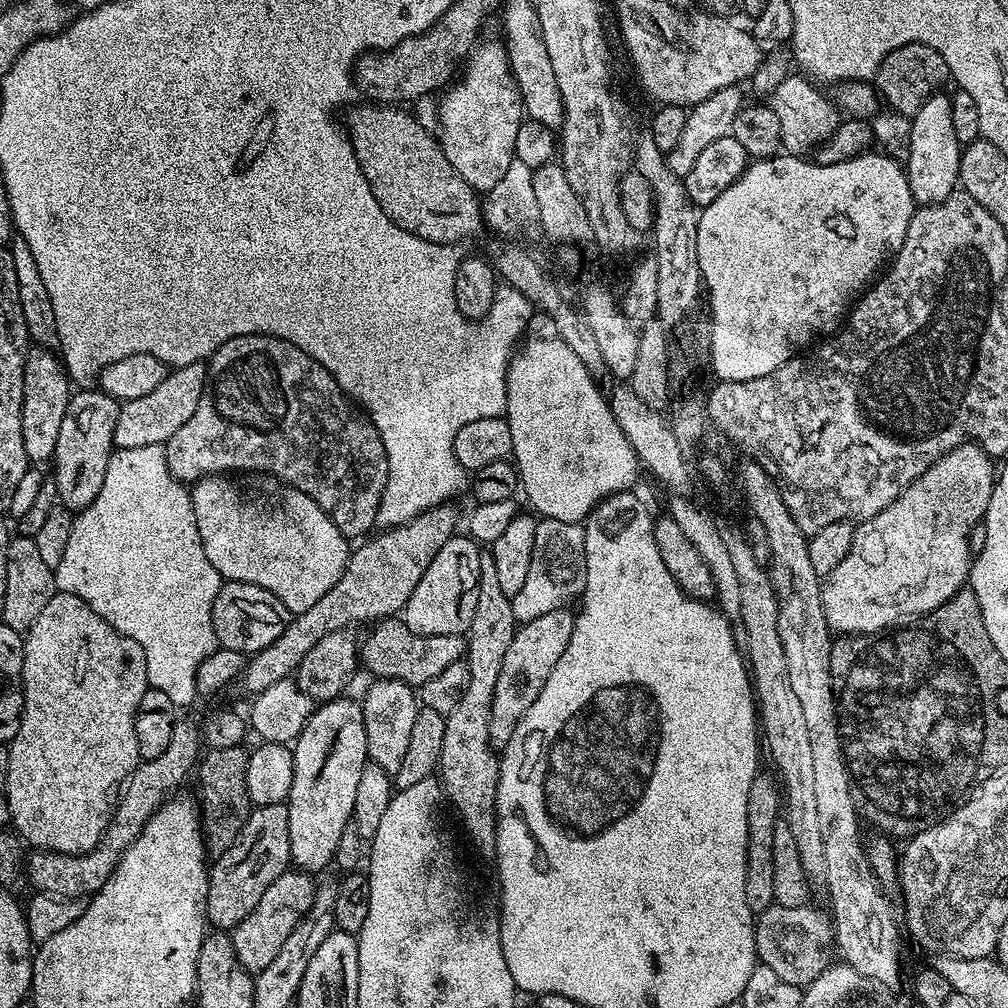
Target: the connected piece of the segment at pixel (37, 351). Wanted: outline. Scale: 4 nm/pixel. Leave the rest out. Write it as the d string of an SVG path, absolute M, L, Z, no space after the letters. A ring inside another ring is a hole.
M39 346L29 347L24 363L22 382L22 446L29 461L52 460L54 446L58 446L58 434L62 427L62 417L70 395L70 381L61 357L55 351Z

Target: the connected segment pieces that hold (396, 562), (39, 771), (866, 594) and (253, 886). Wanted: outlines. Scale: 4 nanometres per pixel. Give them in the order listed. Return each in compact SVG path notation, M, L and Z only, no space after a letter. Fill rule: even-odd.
M452 502L439 504L408 524L365 539L361 543L365 544L349 555L342 578L338 578L338 582L334 582L334 586L326 590L326 594L322 594L310 610L295 613L294 618L289 619L286 630L270 642L270 646L247 657L242 669L245 690L249 694L257 694L272 683L291 677L300 668L302 658L306 658L310 649L317 642L322 642L326 634L334 634L343 628L351 629L356 626L352 624L360 624L363 620L379 622L403 613L410 594L414 594L414 586L418 586L418 582L422 582L422 574L426 574L426 566L434 562L434 554L438 554L438 550L457 535L456 523L460 516L456 513L456 506Z
M57 591L24 636L22 674L24 713L18 734L8 748L10 824L15 835L25 845L33 844L33 849L80 856L104 837L122 789L142 760L138 713L142 694L150 687L146 654L134 638L110 627L82 598Z
M975 442L959 444L957 448L947 452L941 460L934 461L897 500L886 506L886 510L874 514L874 518L855 525L856 533L854 542L850 542L850 552L846 554L846 558L842 558L842 562L838 562L838 566L834 566L834 570L830 570L828 576L823 577L820 585L822 610L826 610L826 622L833 633L842 636L864 636L864 628L880 628L880 624L892 624L892 620L904 620L904 616L912 616L912 612L916 612L920 617L928 616L969 583L974 552L973 549L968 549L968 539L971 538L972 531L975 528L977 531L978 525L983 521L992 497L992 488L996 485L997 473L994 468L992 472L992 464L994 464L993 457L989 456L979 444Z
M287 803L253 807L234 846L230 846L226 854L215 857L211 865L208 877L207 923L216 930L237 928L242 918L246 918L246 914L250 914L250 910L258 906L258 901L262 894L266 894L270 882L289 871L291 864Z

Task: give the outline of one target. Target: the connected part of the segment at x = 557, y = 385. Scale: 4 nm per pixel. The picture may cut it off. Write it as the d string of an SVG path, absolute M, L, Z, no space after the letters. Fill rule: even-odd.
M552 334L540 336L537 340L527 340L525 339L513 351L512 358L508 361L508 377L506 378L506 406L508 407L506 419L512 435L516 474L522 485L522 492L528 495L529 502L537 508L535 511L541 517L579 524L587 521L589 514L596 509L596 505L607 500L609 496L614 496L617 492L629 491L633 487L632 483L635 482L636 475L642 472L642 465L640 459L636 457L636 451L630 446L626 434L622 434L622 426L618 426L618 422L614 418L612 407L608 405L608 396L605 393L600 393L601 385L587 372L586 366L582 364L581 359L574 354L574 351L566 346L566 342Z

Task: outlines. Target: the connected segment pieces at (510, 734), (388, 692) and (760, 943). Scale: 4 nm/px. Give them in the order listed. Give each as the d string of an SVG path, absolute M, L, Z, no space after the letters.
M568 606L551 610L548 614L517 627L510 642L510 650L506 650L506 658L502 658L498 682L494 685L494 702L490 706L490 742L493 748L502 750L510 738L514 738L518 722L522 722L526 710L530 710L538 694L542 694L542 686L546 686L550 670L558 666L558 658L562 658L570 642L570 634L574 634L576 616L571 610Z
M376 678L371 681L368 693L362 699L364 710L364 725L366 726L366 742L371 763L382 766L389 774L409 759L414 747L416 717L418 715L418 696L413 685L403 684L401 680L385 680Z
M773 903L755 919L755 950L759 963L774 970L778 978L799 988L812 984L814 978L821 975L829 965L828 952L834 944L831 917L804 905L802 907L784 907Z

